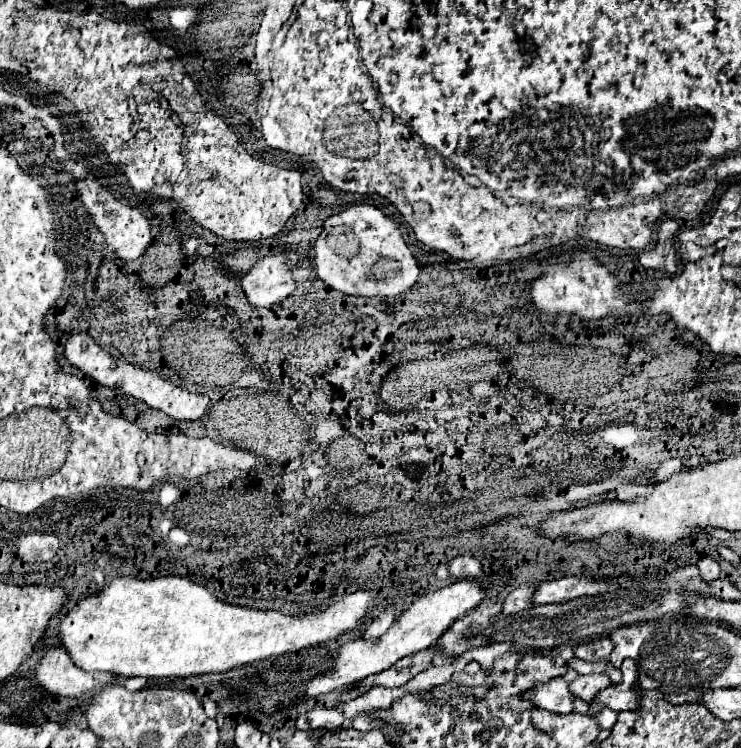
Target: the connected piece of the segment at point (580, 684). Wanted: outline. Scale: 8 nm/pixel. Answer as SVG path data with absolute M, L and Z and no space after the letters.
M587 674L587 676L577 676L573 682L571 682L571 690L577 698L585 700L591 704L591 700L601 692L605 690L609 684L613 684L609 680L607 674Z

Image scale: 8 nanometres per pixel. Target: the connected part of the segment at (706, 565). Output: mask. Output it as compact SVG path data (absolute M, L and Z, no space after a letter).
M703 558L703 560L697 562L697 566L699 566L699 572L701 572L701 576L703 576L705 580L715 580L715 578L719 578L721 568L719 568L719 564L717 564L715 560Z

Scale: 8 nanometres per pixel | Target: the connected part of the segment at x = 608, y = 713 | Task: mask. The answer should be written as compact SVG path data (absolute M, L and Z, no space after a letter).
M603 708L601 712L595 714L595 718L601 724L601 728L613 728L613 724L617 722L617 712L611 708Z

